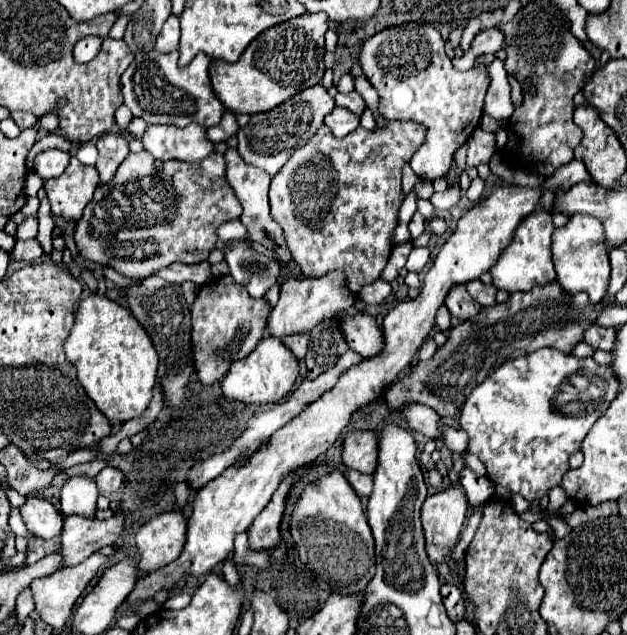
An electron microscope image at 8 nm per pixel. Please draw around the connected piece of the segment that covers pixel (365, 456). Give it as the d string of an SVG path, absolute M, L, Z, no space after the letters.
M349 432L343 444L343 462L351 470L373 474L377 468L377 434Z

